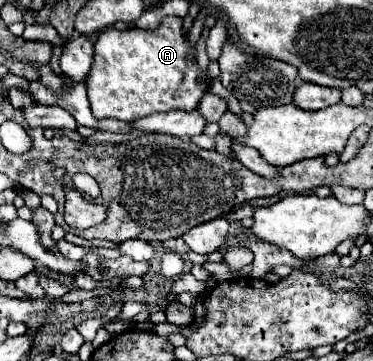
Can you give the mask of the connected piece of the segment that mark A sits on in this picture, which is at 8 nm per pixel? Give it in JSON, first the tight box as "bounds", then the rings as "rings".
{"bounds":[85,17,213,121],"rings":[[[167,17],[161,23],[161,27],[155,31],[143,31],[143,29],[103,31],[95,43],[95,61],[85,81],[89,89],[89,103],[91,103],[93,115],[97,119],[113,117],[121,121],[135,121],[153,113],[165,113],[173,109],[195,111],[199,107],[201,97],[209,91],[213,77],[207,71],[203,71],[195,59],[191,61],[189,53],[191,53],[191,45],[183,35],[183,19],[179,17]]]}

